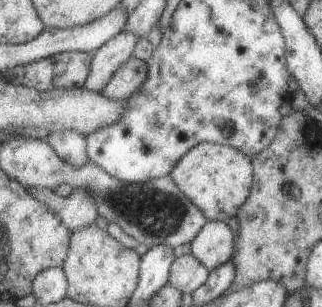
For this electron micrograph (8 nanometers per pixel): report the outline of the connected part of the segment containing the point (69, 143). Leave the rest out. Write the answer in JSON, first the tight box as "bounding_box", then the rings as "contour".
{"bounding_box":[46,130,88,167],"contour":[[[71,130],[51,132],[46,139],[57,157],[73,167],[84,166],[88,161],[84,135]]]}

